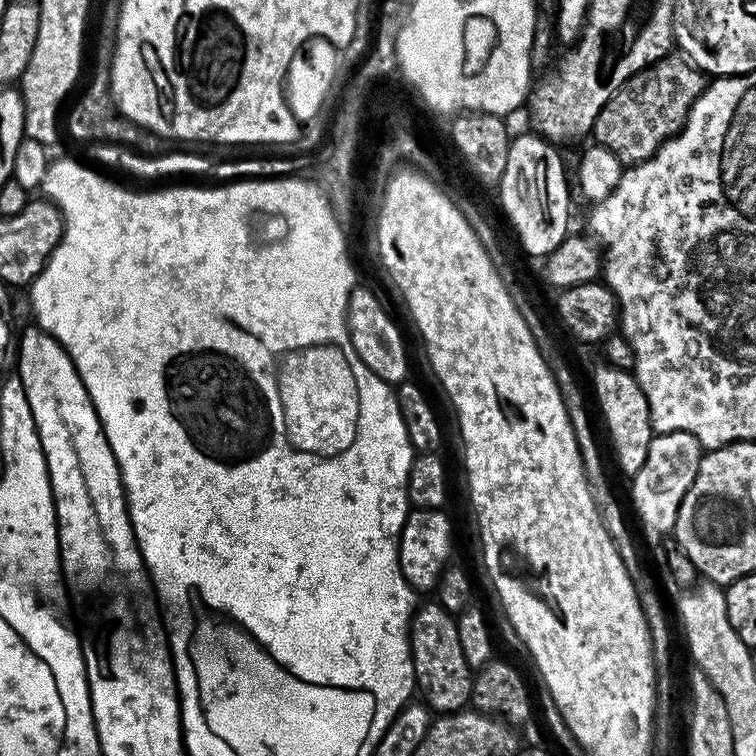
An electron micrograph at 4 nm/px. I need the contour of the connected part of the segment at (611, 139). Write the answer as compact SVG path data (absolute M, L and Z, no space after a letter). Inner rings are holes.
M668 54L655 61L651 66L632 77L608 104L596 115L596 123L592 125L591 135L596 136L595 143L602 148L609 148L624 162L639 162L649 160L652 153L665 140L676 135L684 127L692 104L704 92L706 87L705 73L695 64L689 62L683 55Z

